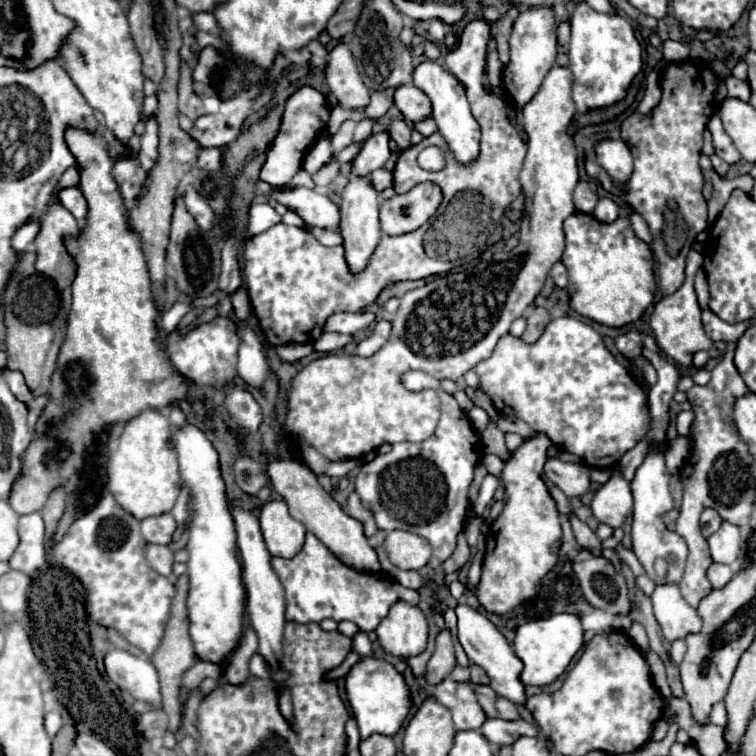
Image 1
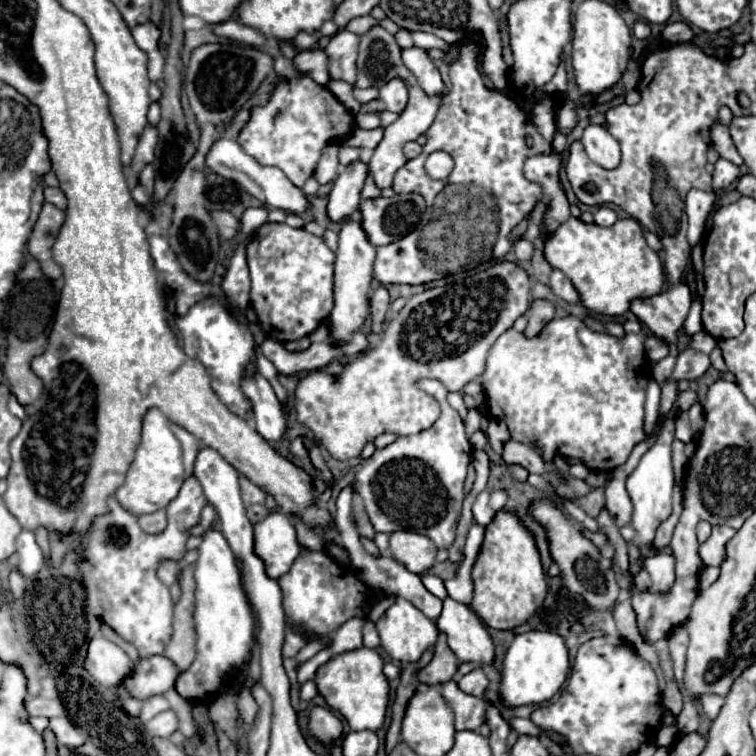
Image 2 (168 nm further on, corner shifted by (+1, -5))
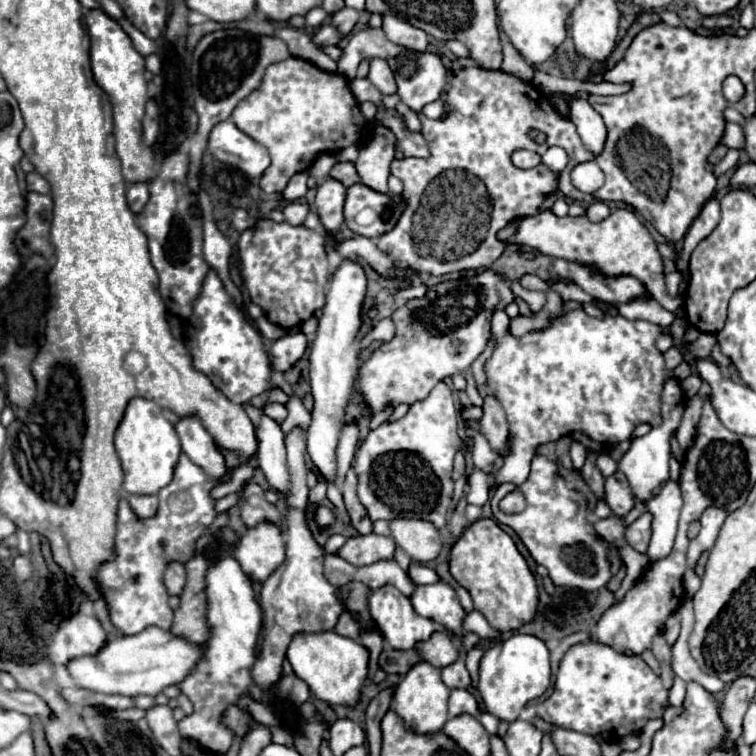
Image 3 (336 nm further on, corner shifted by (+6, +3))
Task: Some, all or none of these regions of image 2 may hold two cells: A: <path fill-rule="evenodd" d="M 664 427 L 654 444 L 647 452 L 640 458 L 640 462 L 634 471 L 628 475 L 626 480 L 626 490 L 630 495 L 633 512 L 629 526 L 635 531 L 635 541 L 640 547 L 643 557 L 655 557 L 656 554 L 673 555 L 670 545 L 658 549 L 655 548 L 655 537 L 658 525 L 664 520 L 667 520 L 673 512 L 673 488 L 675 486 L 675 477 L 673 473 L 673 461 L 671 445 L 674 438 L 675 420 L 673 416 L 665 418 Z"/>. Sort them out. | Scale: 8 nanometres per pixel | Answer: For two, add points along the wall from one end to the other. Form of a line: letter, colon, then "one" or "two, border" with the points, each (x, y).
A: one

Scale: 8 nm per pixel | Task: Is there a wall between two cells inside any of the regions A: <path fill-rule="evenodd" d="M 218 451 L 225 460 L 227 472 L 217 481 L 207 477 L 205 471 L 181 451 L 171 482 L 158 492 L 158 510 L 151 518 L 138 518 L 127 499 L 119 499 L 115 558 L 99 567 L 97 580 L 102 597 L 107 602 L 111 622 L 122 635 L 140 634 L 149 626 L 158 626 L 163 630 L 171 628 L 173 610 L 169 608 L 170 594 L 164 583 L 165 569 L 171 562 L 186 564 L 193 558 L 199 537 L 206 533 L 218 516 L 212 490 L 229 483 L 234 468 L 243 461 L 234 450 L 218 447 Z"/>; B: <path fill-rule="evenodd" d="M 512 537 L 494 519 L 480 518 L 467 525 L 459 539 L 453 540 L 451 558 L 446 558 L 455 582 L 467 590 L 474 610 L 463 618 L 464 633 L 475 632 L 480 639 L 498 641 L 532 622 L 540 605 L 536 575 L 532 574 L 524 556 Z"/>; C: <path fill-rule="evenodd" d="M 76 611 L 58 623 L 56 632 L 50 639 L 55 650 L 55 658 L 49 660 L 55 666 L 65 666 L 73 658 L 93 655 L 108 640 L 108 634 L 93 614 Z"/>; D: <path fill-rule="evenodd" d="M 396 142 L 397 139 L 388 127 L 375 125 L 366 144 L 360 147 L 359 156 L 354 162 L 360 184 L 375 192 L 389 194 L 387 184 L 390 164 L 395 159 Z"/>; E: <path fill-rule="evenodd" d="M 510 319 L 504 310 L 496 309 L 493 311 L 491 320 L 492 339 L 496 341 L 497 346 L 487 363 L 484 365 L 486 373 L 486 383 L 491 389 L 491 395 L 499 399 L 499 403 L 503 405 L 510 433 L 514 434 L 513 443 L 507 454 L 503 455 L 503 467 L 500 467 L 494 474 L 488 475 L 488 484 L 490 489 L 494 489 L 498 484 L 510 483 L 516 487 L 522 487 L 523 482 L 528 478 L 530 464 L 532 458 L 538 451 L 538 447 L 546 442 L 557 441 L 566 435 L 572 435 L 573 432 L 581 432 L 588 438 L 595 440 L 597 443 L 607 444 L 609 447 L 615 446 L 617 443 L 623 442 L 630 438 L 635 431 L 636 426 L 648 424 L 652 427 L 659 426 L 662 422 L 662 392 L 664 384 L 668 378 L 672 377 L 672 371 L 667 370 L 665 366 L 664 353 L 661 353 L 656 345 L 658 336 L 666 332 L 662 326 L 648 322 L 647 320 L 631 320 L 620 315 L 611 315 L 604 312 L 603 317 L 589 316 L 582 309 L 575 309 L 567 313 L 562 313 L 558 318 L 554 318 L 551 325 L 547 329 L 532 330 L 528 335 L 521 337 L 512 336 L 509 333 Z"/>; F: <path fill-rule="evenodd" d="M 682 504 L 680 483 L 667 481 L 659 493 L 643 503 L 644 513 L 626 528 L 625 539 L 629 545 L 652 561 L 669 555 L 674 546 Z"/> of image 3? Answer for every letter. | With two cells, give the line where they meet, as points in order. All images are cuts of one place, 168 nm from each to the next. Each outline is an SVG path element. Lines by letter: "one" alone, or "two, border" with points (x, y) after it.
A: one
B: two, border (474, 610), (476, 609), (492, 627), (497, 628), (504, 634)
C: one
D: one
E: one
F: two, border (645, 510), (651, 515), (650, 540), (645, 552), (646, 554)

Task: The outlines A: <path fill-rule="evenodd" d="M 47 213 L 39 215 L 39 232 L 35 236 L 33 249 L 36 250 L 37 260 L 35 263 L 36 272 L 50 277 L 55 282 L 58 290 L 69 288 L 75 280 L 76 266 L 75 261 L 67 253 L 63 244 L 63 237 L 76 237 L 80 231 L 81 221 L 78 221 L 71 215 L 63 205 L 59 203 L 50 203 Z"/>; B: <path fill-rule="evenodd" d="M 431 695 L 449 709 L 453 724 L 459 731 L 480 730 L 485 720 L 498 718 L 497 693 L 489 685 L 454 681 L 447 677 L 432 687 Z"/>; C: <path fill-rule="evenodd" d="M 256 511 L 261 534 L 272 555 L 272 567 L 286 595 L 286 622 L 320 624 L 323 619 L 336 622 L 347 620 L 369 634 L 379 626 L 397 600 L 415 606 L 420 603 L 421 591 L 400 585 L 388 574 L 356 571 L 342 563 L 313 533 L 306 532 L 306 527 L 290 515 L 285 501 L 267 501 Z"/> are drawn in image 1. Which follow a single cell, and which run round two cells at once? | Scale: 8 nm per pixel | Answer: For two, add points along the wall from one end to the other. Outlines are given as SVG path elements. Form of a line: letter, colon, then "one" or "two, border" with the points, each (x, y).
A: one
B: two, border (471, 684), (470, 687), (477, 702), (488, 718)
C: two, border (306, 532), (302, 546), (293, 556), (288, 558), (272, 557)

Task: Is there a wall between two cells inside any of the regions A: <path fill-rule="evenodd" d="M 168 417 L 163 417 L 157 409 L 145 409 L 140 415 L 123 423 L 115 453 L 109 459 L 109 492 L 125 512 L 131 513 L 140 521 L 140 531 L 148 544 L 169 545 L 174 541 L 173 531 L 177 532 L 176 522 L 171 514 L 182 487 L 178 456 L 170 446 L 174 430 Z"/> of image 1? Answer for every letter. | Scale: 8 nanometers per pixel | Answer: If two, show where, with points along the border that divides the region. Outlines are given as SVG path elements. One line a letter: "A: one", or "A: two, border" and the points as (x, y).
A: two, border (170, 512), (146, 516), (140, 522)

